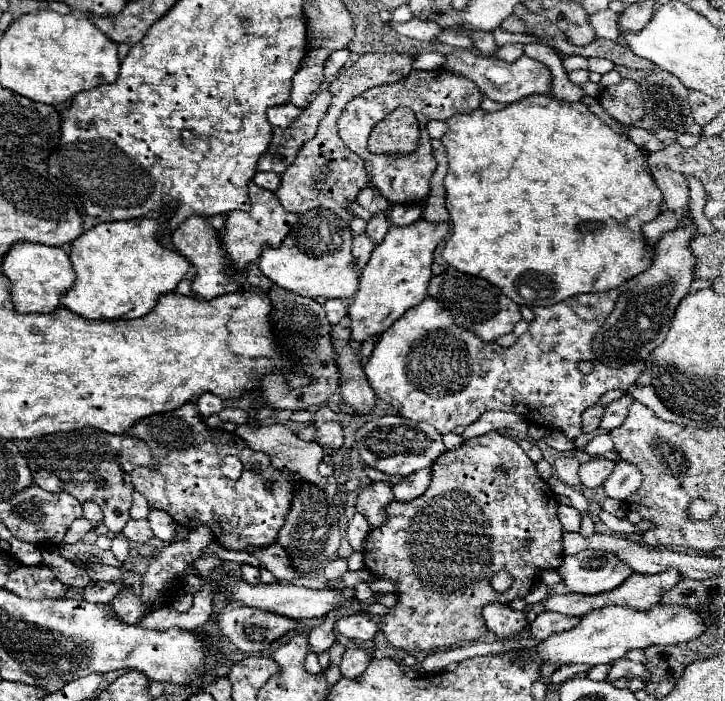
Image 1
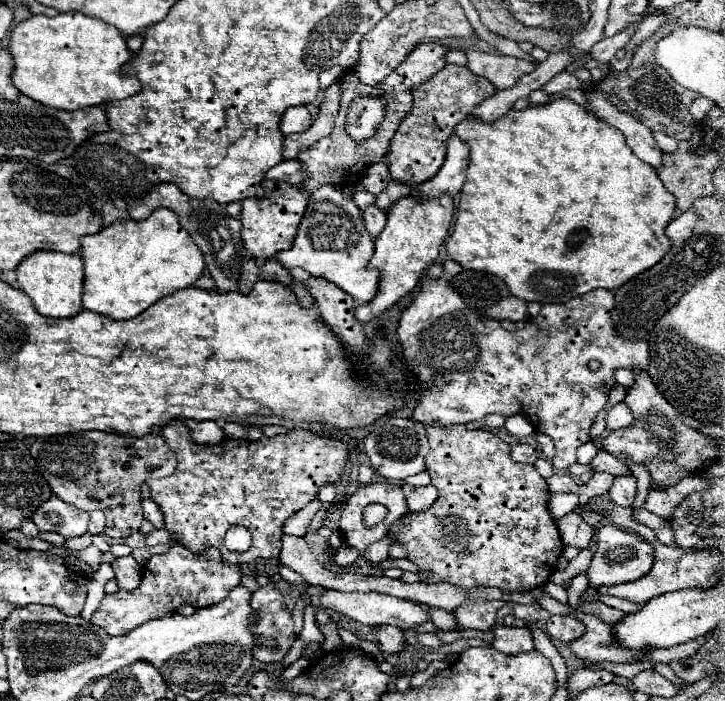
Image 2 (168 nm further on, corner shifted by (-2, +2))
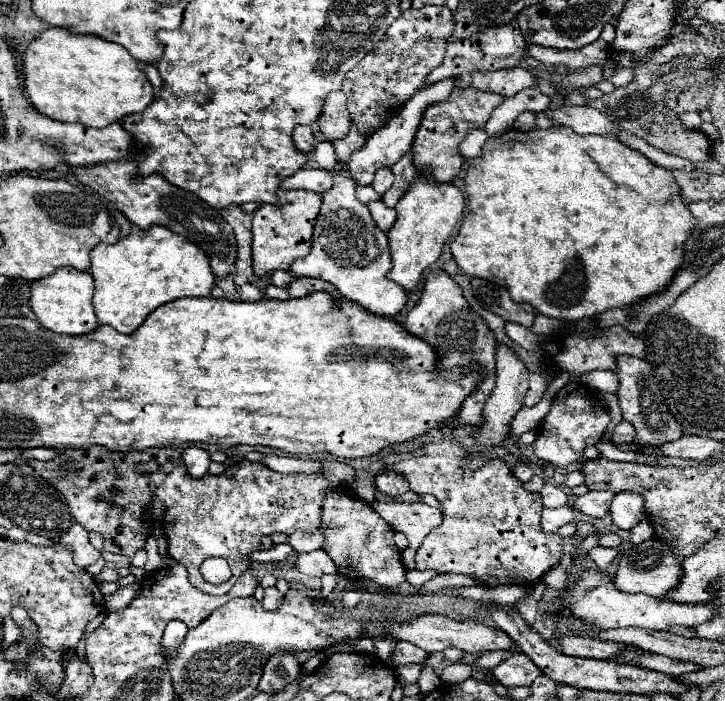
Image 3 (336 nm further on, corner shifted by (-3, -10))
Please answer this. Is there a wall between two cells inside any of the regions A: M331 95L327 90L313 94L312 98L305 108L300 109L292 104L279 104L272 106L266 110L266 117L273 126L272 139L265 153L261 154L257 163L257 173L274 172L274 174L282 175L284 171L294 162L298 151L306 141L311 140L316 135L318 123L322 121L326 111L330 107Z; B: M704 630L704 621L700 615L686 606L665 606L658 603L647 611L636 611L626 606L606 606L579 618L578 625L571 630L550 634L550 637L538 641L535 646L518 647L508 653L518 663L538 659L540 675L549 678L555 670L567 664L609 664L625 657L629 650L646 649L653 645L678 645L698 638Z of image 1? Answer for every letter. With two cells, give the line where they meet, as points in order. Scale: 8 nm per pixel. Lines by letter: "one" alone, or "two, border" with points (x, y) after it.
A: two, border (302, 109), (285, 127), (273, 127)
B: one

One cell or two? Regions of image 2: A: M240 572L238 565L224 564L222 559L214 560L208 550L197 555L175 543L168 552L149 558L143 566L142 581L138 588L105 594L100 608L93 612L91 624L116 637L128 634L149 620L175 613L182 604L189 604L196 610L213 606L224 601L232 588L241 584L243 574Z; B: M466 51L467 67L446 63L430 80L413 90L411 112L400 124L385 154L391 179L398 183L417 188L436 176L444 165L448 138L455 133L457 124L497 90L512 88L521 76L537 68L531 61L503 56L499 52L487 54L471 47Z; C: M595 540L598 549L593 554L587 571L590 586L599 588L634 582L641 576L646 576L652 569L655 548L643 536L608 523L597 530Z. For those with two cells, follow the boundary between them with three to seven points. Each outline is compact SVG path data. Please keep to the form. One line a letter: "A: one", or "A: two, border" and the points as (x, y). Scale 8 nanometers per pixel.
A: one
B: two, border (466, 67), (474, 73), (485, 77), (497, 89)
C: one

